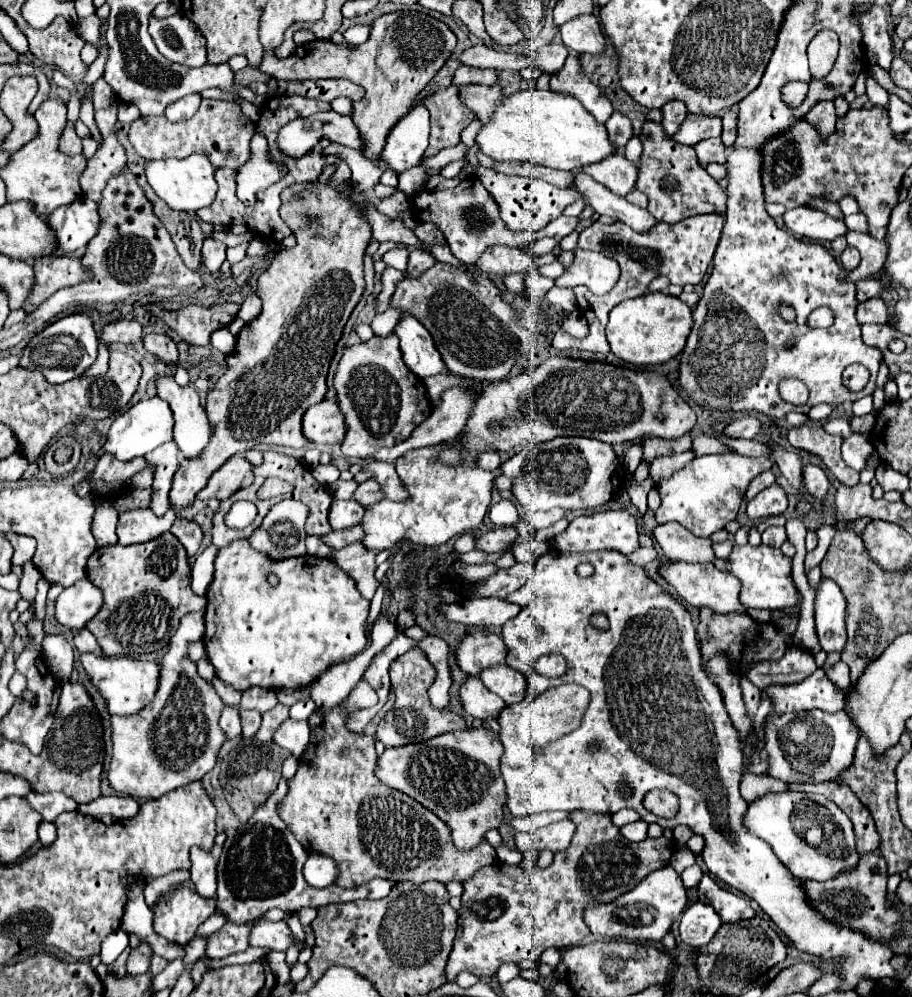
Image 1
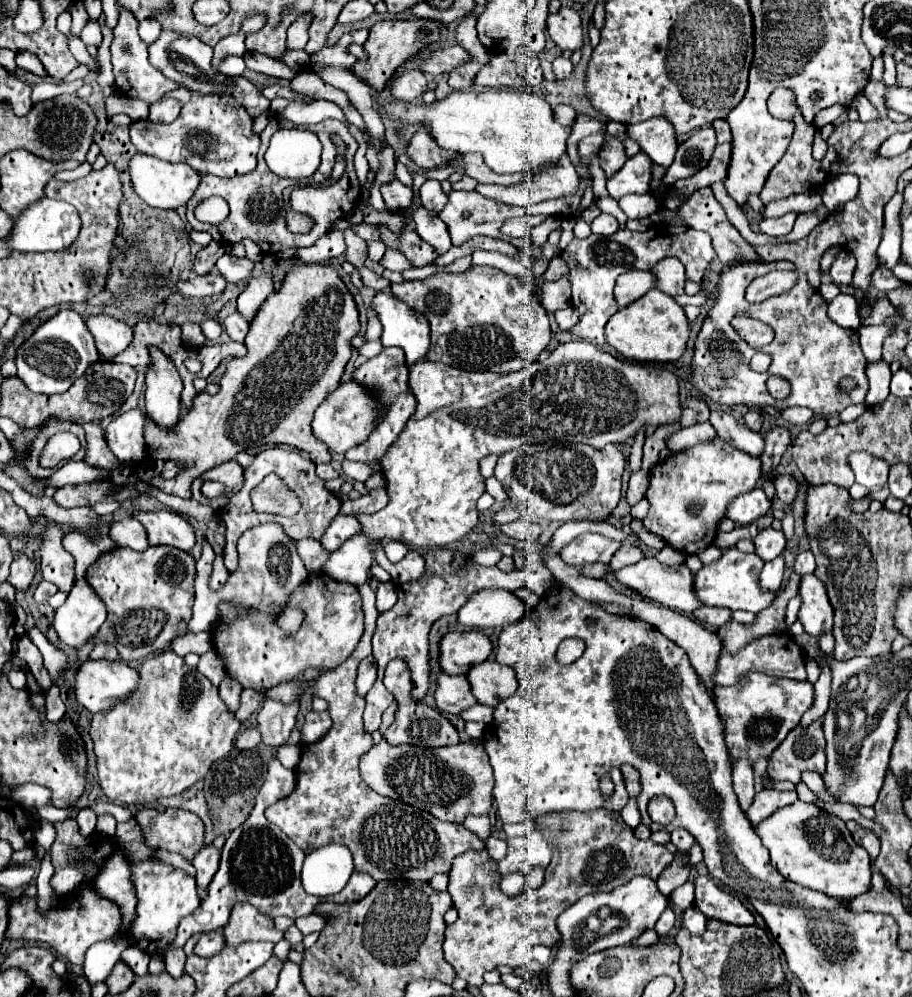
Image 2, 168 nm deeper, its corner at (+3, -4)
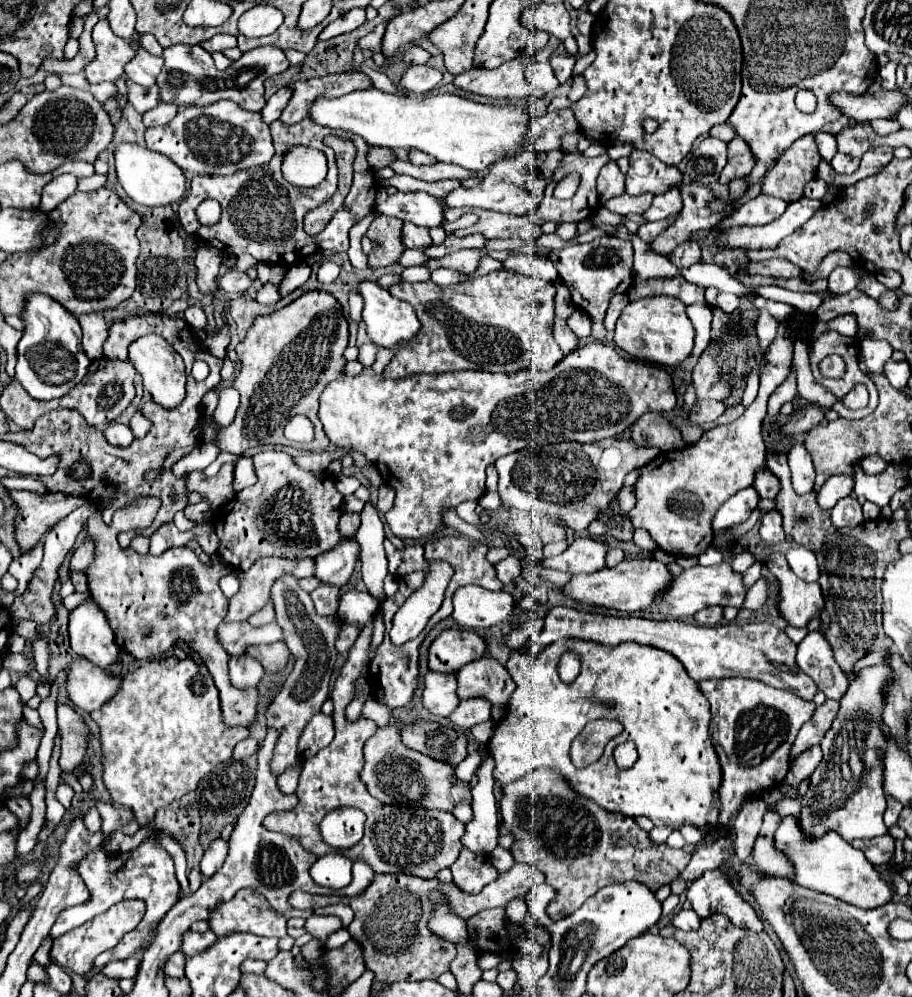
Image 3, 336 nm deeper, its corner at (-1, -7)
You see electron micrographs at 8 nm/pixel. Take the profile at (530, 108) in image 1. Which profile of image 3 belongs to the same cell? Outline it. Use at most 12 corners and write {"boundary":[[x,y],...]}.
{"boundary":[[450,93],[318,97],[308,117],[470,171],[518,151],[528,113]]}

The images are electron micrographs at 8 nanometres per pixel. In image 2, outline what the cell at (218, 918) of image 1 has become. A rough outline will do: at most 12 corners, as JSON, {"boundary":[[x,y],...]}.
{"boundary":[[182,948],[165,954],[166,968],[174,978],[182,976],[186,954]]}

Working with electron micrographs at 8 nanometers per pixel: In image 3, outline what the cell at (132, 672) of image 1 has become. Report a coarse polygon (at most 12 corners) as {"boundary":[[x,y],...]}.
{"boundary":[[84,657],[66,667],[68,699],[84,713],[118,691],[118,675]]}

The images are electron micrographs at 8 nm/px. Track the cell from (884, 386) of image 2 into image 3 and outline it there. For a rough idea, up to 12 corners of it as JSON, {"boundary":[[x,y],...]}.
{"boundary":[[864,339],[860,343],[866,367],[882,373],[892,357],[886,341]]}

